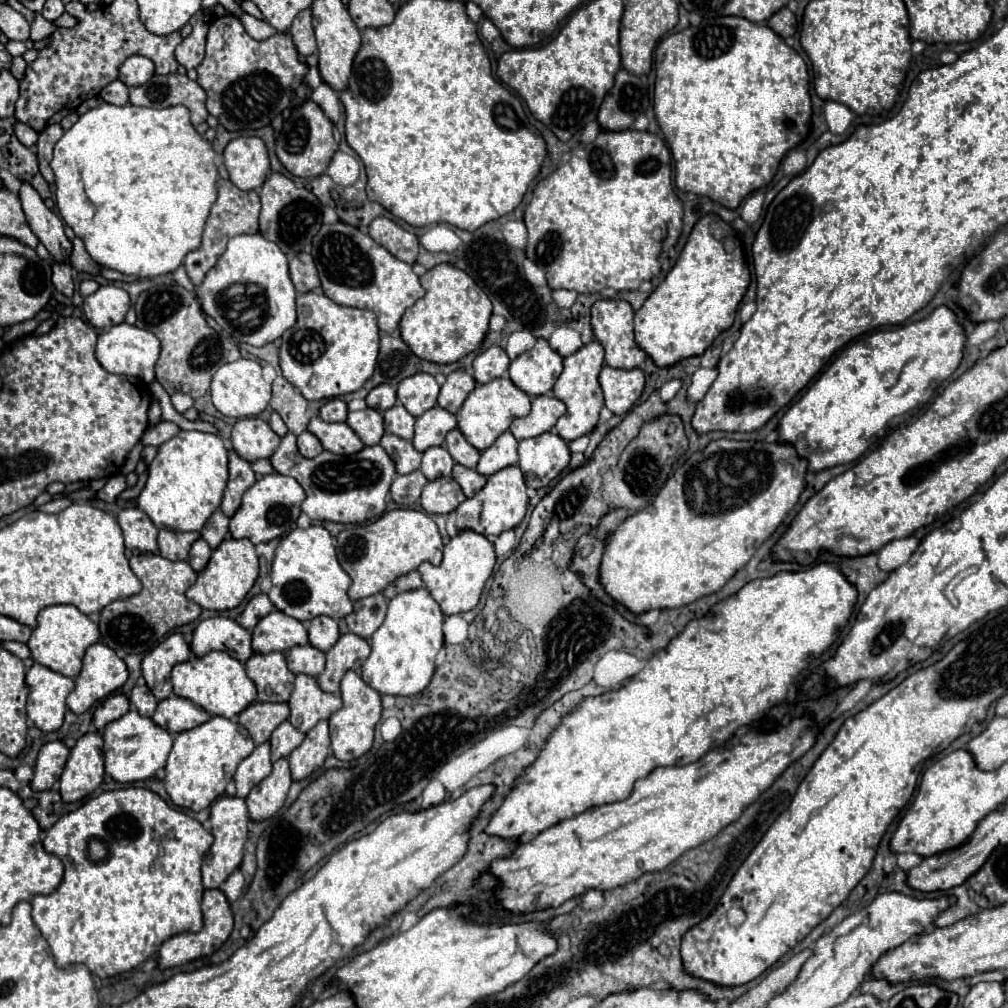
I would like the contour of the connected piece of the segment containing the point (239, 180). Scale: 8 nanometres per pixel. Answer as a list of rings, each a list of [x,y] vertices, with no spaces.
[[[237,137],[223,151],[229,179],[243,191],[259,189],[269,173],[267,147],[259,137]]]

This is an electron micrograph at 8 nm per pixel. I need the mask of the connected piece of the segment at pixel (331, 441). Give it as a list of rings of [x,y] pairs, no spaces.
[[[313,417],[307,427],[327,451],[337,455],[353,455],[365,445],[347,423],[327,423],[321,417]]]

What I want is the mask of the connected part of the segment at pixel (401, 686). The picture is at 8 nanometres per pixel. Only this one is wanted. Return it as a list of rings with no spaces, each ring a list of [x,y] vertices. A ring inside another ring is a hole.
[[[425,587],[399,593],[389,601],[383,625],[371,635],[371,655],[361,667],[361,677],[375,691],[379,691],[379,695],[417,695],[429,685],[435,673],[435,657],[443,645],[443,613],[439,609],[439,603],[431,597],[431,593],[427,593]]]

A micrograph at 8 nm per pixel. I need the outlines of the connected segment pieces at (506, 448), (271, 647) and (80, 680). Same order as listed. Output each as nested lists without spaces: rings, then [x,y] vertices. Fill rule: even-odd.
[[[505,431],[503,435],[497,437],[497,441],[485,449],[481,453],[481,459],[479,459],[479,465],[477,465],[477,471],[483,473],[483,475],[493,475],[509,465],[517,465],[519,461],[519,455],[517,455],[517,439],[513,437],[511,431]]]
[[[273,609],[265,615],[253,629],[253,649],[257,653],[287,651],[295,645],[307,643],[307,629],[301,621],[287,617],[285,613]]]
[[[93,643],[83,655],[83,669],[75,679],[75,689],[67,697],[73,713],[85,713],[91,705],[111,695],[127,681],[127,667],[103,643]]]

